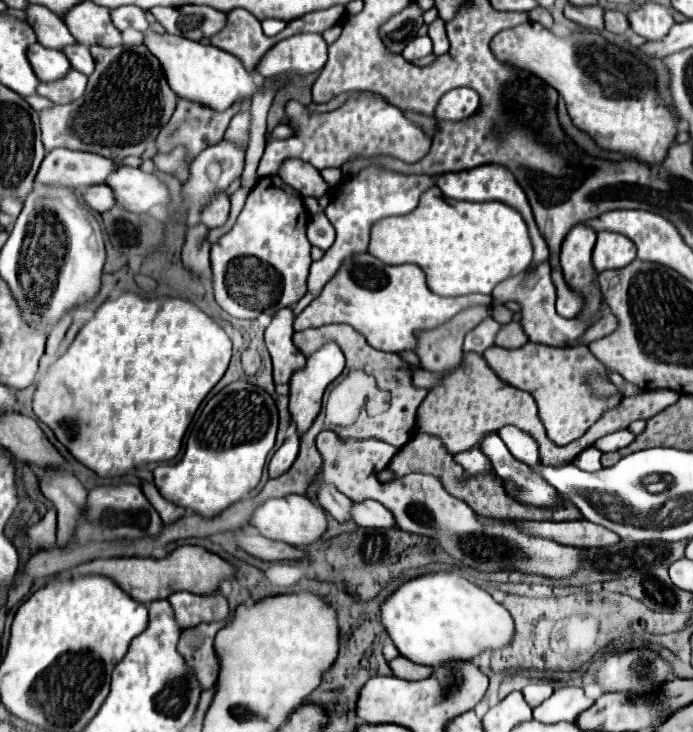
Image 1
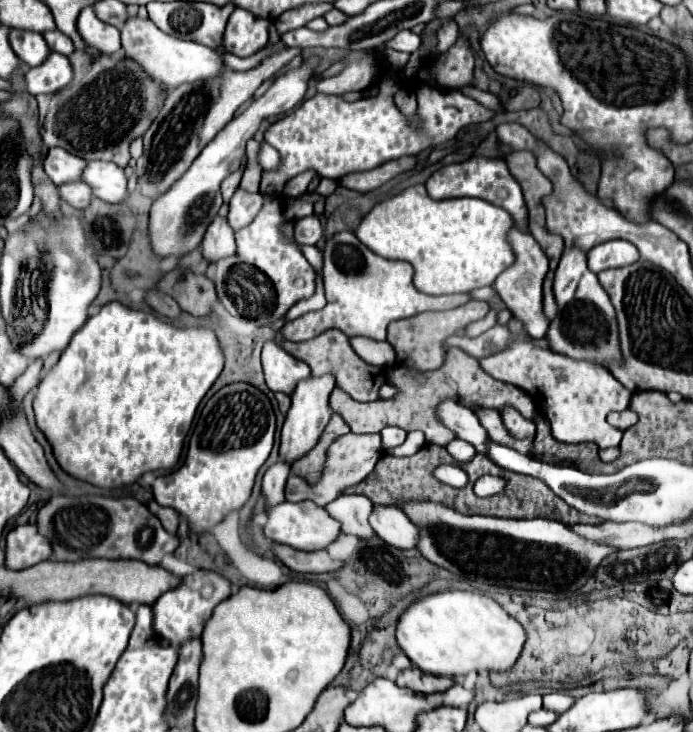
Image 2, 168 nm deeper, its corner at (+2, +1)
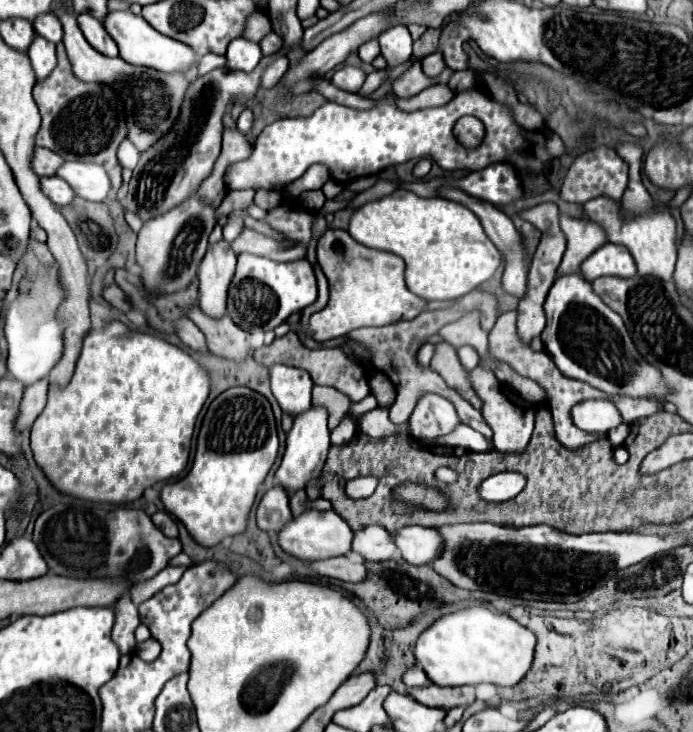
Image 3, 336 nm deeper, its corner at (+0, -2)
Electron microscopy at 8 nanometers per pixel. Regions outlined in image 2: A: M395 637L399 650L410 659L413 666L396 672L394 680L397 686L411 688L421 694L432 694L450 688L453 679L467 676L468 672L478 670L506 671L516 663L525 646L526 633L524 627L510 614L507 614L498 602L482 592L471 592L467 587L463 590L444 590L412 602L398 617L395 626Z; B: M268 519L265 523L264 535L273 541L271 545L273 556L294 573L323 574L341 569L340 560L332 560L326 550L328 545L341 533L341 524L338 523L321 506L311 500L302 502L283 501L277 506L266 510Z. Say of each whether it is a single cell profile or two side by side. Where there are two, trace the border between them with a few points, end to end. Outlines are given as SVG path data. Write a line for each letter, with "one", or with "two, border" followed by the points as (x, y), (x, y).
A: two, border (413, 666), (415, 665), (427, 673), (445, 675), (452, 679)
B: two, border (273, 543), (283, 543), (305, 551), (321, 550)

